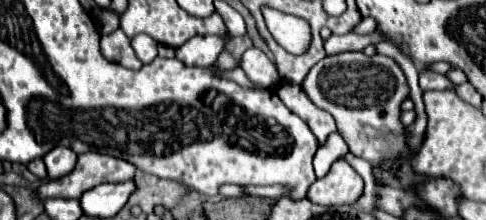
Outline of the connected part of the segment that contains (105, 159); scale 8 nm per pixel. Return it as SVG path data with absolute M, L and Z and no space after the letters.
M85 152L77 158L75 168L57 180L47 180L39 186L39 198L79 198L83 192L103 182L125 182L135 176L135 166L127 160Z

